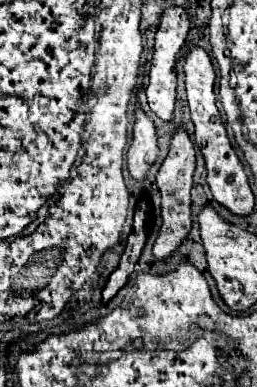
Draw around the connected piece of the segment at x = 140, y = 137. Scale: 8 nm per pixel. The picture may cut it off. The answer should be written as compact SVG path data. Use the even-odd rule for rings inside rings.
M140 104L134 106L134 126L132 126L132 142L128 148L128 170L132 178L144 180L150 164L158 156L158 144L156 144L156 130L154 122L144 114Z

